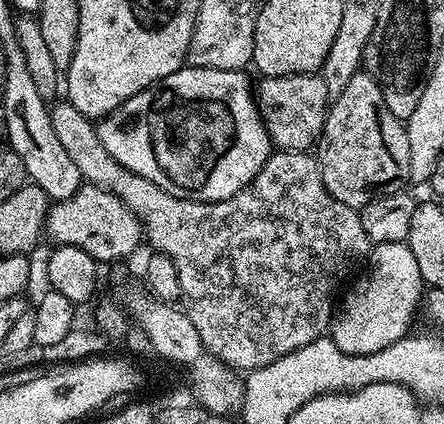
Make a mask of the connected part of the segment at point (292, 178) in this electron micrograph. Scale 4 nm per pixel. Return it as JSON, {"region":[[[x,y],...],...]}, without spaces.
{"region":[[[68,101],[61,102],[55,102],[50,107],[52,129],[56,129],[56,137],[60,137],[68,157],[72,157],[76,169],[80,169],[83,180],[104,189],[108,193],[112,193],[116,197],[120,197],[120,201],[124,201],[124,205],[128,205],[128,209],[132,209],[132,213],[142,223],[145,242],[147,244],[151,243],[154,246],[151,248],[157,254],[167,255],[172,261],[172,265],[176,265],[176,273],[180,277],[180,293],[182,294],[180,307],[185,311],[188,320],[192,321],[197,332],[200,333],[200,339],[210,353],[230,368],[233,368],[234,371],[245,373],[260,369],[264,365],[272,365],[272,361],[276,361],[312,341],[323,338],[327,334],[332,316],[336,311],[336,296],[339,294],[338,286],[341,285],[346,271],[352,270],[361,259],[363,262],[367,258],[372,244],[368,233],[364,233],[361,214],[355,208],[336,201],[336,197],[332,197],[332,193],[328,193],[328,189],[324,189],[324,181],[320,177],[318,161],[313,154],[305,151],[275,150],[269,161],[260,169],[260,173],[256,173],[253,181],[248,185],[244,185],[244,189],[240,189],[240,193],[215,203],[201,203],[195,199],[181,199],[164,189],[160,189],[160,185],[152,185],[152,181],[148,181],[148,177],[140,177],[136,173],[124,169],[124,165],[120,165],[112,157],[112,153],[108,153],[108,149],[104,149],[104,145],[101,144],[98,136],[97,126],[91,119],[84,113],[80,113],[80,109],[76,109]]]}

